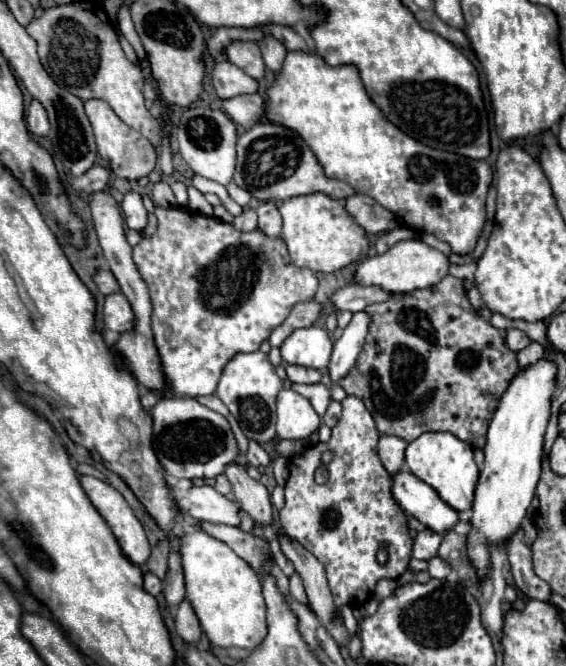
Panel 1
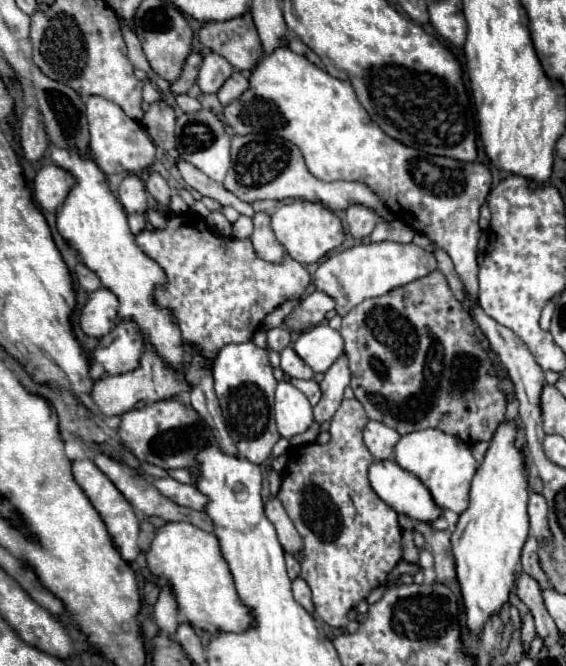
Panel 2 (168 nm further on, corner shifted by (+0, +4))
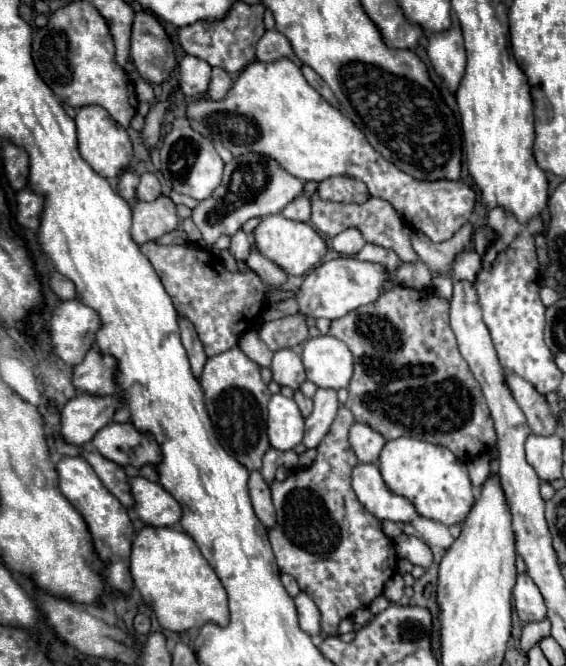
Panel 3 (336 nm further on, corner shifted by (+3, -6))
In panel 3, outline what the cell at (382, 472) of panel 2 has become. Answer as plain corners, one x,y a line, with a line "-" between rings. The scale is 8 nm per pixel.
358,463
352,469
352,489
358,501
380,521
390,519
396,523
408,523
418,517
414,505
406,497
388,491
380,469
374,463

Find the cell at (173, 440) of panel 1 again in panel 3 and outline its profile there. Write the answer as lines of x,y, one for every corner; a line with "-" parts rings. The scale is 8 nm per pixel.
108,423
94,435
92,445
100,455
118,465
140,469
146,463
156,465
160,461
158,443
152,437
138,433
132,423

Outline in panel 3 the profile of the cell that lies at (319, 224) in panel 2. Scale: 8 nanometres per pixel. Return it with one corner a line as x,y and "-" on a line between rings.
284,215
264,217
260,221
260,225
256,227
256,231
254,231
254,243
256,243
256,249
266,259
270,259
278,267
282,267
288,275
308,273
326,253
326,243
322,241
322,237
308,223
292,221
292,219
286,219

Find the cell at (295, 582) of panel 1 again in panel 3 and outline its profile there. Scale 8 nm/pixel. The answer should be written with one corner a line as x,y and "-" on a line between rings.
300,593
294,601
296,601
298,617
300,617
300,627
308,635
318,635
320,633
320,611
318,611
316,603
312,603
312,599
304,593

